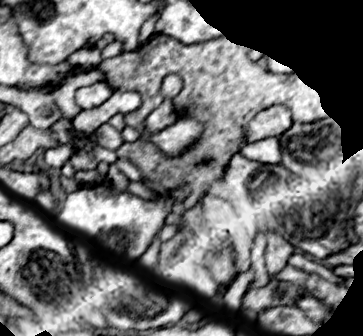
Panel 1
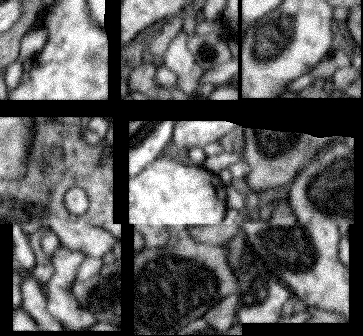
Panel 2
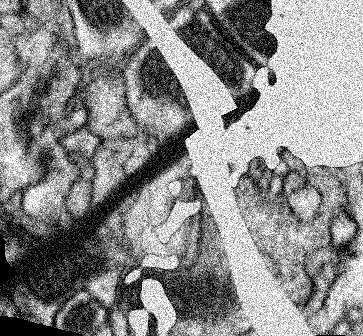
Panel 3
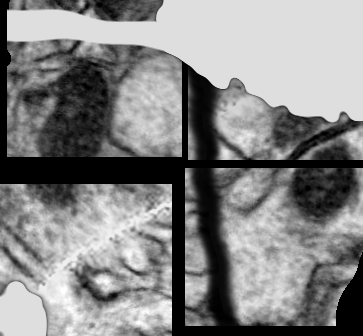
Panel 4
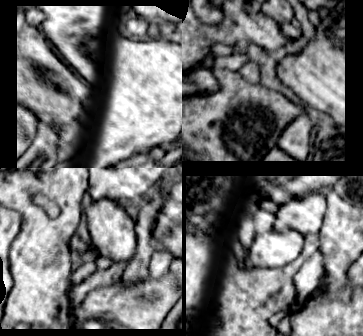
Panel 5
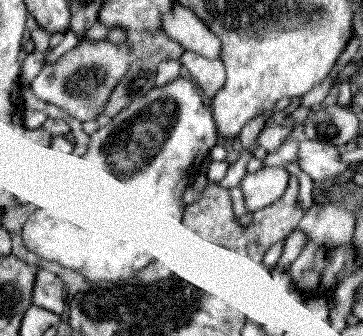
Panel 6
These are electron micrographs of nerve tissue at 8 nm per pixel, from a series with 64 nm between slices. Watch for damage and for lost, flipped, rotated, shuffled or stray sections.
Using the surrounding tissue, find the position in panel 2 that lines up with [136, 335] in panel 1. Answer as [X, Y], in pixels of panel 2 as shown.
[311, 157]

